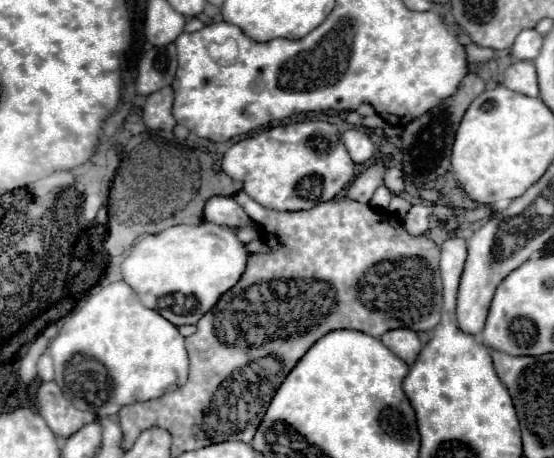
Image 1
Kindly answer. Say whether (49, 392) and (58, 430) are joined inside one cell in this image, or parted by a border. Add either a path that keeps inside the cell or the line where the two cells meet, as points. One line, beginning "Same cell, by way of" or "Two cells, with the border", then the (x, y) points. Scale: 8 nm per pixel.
Same cell, by way of (50, 411)

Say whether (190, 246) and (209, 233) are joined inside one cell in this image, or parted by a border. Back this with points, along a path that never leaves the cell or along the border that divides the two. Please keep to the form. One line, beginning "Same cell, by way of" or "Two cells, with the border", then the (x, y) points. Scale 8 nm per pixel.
Same cell, by way of (201, 244)

